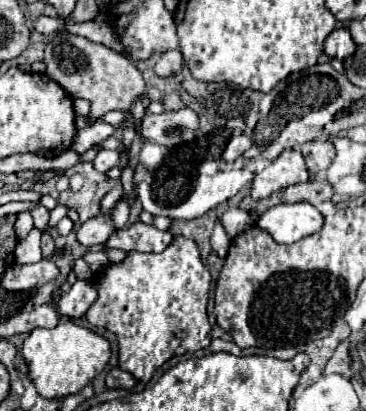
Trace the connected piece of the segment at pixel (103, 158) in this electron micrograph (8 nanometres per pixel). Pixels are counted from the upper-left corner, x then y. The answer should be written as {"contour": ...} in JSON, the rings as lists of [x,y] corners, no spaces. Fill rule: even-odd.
{"contour":[[[99,151],[97,153],[97,157],[93,159],[93,165],[95,165],[95,169],[97,171],[107,171],[107,169],[111,169],[111,167],[117,167],[119,165],[119,153],[117,151]]]}

